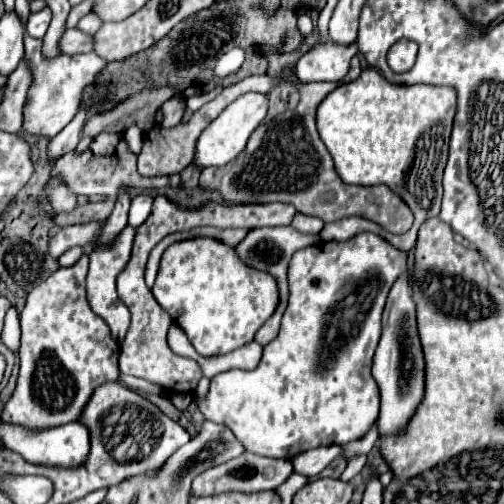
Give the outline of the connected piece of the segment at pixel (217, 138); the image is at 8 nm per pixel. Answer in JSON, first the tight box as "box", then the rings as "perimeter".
{"box":[196,93,268,167],"perimeter":[[[244,93],[236,101],[232,101],[200,135],[196,145],[196,165],[198,167],[222,167],[238,157],[238,153],[246,147],[250,133],[264,121],[268,113],[268,95],[266,93]]]}

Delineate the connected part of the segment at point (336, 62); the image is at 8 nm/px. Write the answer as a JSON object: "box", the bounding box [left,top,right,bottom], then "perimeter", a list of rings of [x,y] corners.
{"box":[296,41,356,85],"perimeter":[[[326,41],[324,45],[316,45],[300,57],[296,75],[302,85],[318,81],[342,81],[350,69],[350,59],[356,51],[356,45],[338,47],[332,41]]]}

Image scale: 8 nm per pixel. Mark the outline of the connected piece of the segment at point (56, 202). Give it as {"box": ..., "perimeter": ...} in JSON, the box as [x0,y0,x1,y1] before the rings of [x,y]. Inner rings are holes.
{"box":[46,177,78,213],"perimeter":[[[52,177],[46,191],[48,191],[48,197],[50,197],[52,209],[60,209],[64,213],[76,209],[76,205],[78,205],[76,193],[72,193],[72,189],[68,189],[68,185],[62,183],[62,177]]]}

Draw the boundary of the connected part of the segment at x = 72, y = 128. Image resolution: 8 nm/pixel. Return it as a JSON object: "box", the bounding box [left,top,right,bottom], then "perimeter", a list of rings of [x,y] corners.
{"box":[48,109,88,159],"perimeter":[[[80,109],[78,115],[72,119],[70,125],[66,125],[52,141],[50,141],[50,149],[48,149],[48,157],[54,159],[54,157],[62,157],[64,153],[68,151],[74,151],[80,137],[82,137],[82,131],[84,131],[84,125],[88,121],[88,109]]]}

